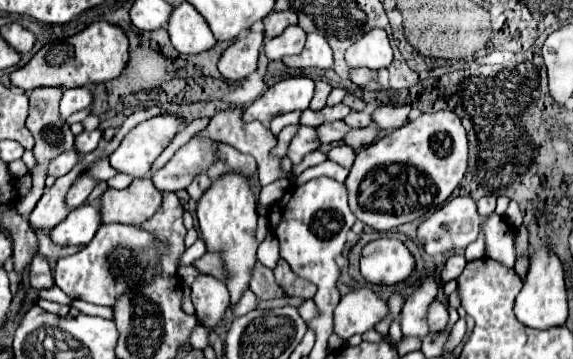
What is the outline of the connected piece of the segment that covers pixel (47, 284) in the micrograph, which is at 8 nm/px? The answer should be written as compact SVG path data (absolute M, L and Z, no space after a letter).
M36 254L32 264L30 264L30 284L36 288L36 290L42 290L42 288L52 288L54 286L54 276L50 272L50 264L44 256Z

